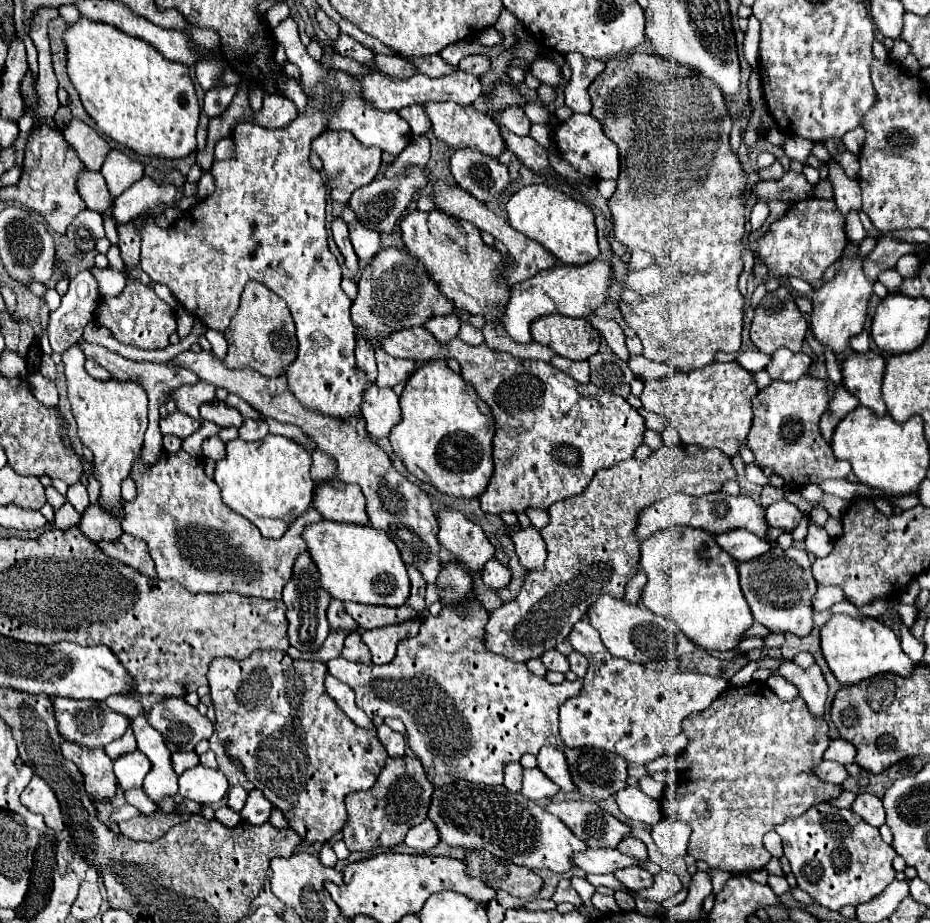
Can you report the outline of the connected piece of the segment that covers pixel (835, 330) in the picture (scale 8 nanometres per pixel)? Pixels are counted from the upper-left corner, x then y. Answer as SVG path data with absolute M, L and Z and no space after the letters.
M863 240L859 242L859 256L851 260L843 260L841 272L827 284L823 284L815 294L811 294L813 300L813 312L811 312L811 332L817 338L817 342L831 350L833 354L843 354L849 348L849 340L863 332L865 318L867 318L867 302L873 292L873 282L865 278L861 260L865 254L869 254L875 248L877 240Z

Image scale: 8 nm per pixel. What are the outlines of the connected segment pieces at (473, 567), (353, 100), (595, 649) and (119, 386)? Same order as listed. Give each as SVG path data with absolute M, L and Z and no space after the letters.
M443 510L439 518L439 542L469 572L481 572L485 562L495 558L495 548L481 526L467 520L461 512Z
M333 72L327 80L327 86L339 88L343 92L343 104L335 110L329 122L329 130L349 130L363 146L375 146L381 148L387 154L397 156L409 142L411 142L411 130L409 124L397 114L397 112L381 112L375 108L369 108L361 98L359 98L359 86L353 78L349 78L345 72Z
M587 614L573 626L569 634L571 646L589 658L589 668L583 678L583 690L579 696L569 698L559 708L559 728L561 728L561 740L565 748L601 748L607 752L613 752L617 756L623 756L627 762L635 764L649 764L663 756L667 752L669 742L683 730L681 722L691 712L705 710L721 692L729 688L729 682L719 676L707 676L707 674L695 674L695 672L665 672L665 670L653 670L645 668L641 664L633 664L625 658L615 658L607 652L603 646L599 632L591 626L587 620Z
M73 344L69 350L63 352L63 364L65 364L65 376L67 376L67 390L69 390L69 402L71 402L71 410L79 428L79 438L83 442L85 448L89 448L93 452L93 478L101 484L101 492L99 492L99 506L103 510L107 510L109 514L119 514L119 506L121 506L121 482L129 476L131 464L135 454L141 450L143 446L143 434L147 430L147 394L141 386L135 386L131 382L119 382L119 380L95 380L91 378L83 364L85 364L85 356L79 350L77 344Z

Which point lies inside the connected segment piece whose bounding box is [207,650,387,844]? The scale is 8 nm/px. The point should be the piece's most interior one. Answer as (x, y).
(317, 756)

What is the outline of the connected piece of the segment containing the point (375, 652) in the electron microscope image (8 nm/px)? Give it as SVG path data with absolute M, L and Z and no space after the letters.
M415 616L409 622L393 624L393 626L387 626L387 628L363 630L361 632L361 640L369 646L375 664L387 664L395 656L397 642L403 640L403 638L407 638L407 636L415 636L417 630L421 628L421 624L423 624L423 618Z

